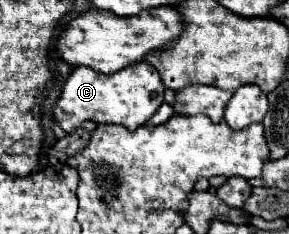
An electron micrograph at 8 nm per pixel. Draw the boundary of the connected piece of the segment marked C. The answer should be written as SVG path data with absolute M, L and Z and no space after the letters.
M146 60L136 62L136 66L128 66L116 74L100 74L90 66L74 68L70 78L62 88L62 96L54 106L54 116L58 124L68 132L74 134L86 120L114 122L134 130L140 124L146 124L148 118L158 110L164 102L164 82L156 68L152 68Z

